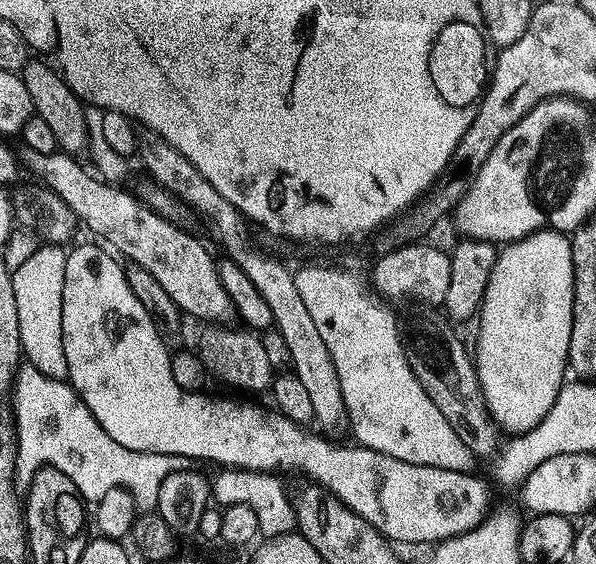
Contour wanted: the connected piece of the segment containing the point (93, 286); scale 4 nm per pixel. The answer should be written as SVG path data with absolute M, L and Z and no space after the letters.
M79 245L68 252L65 287L61 287L61 335L65 343L66 380L77 390L85 407L93 411L97 423L101 423L121 447L149 454L177 454L191 461L201 459L226 468L278 471L283 475L304 473L308 482L332 493L342 505L361 515L361 519L369 522L391 543L404 541L407 545L431 547L465 531L473 531L488 516L492 508L491 489L481 478L475 477L474 472L405 463L358 443L334 445L318 437L323 436L318 432L307 433L311 431L278 412L266 413L261 406L250 405L247 401L214 401L206 397L206 392L190 393L177 387L168 342L158 333L149 311L133 295L126 282L124 266L106 248L103 249L95 245Z

